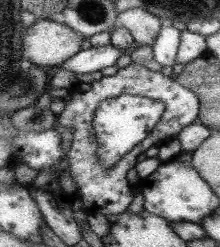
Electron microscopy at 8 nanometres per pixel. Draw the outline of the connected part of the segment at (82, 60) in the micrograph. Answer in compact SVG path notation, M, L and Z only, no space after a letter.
M110 44L101 47L86 45L59 66L65 70L70 70L74 76L77 74L89 74L90 72L97 72L102 68L107 68L107 66L113 66L115 60L127 52L119 51L118 48L113 48Z

